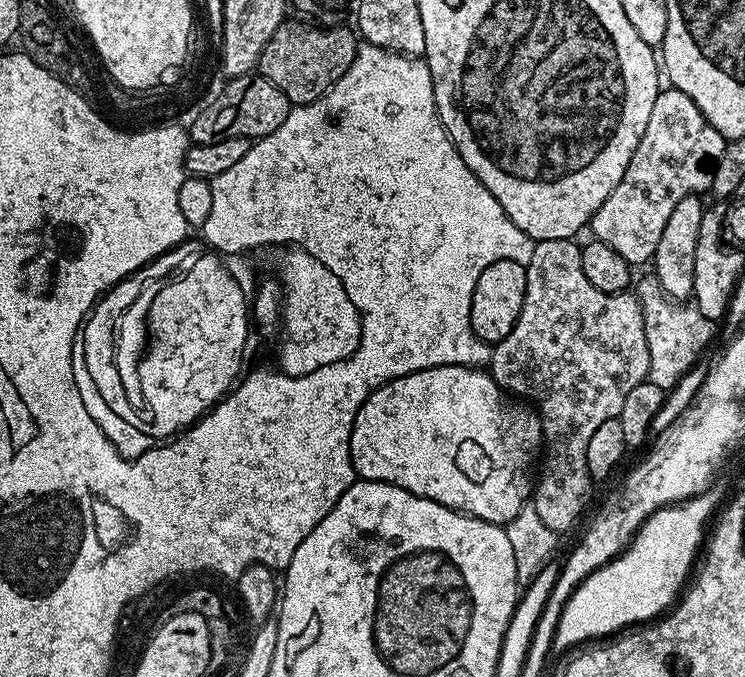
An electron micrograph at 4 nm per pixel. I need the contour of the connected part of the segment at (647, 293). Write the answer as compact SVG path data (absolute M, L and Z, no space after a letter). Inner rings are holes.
M648 274L641 282L638 299L646 326L646 346L650 350L647 383L671 390L697 365L704 347L711 342L717 325L710 318L706 318L706 314L702 314L702 310L698 310L695 303L677 302L668 297L652 274Z

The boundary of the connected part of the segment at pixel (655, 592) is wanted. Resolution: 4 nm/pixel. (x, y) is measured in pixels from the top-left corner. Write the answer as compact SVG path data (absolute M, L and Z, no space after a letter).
M694 495L679 506L663 507L653 513L641 525L631 544L615 560L590 573L577 585L561 610L560 620L557 622L555 636L552 639L553 653L564 652L567 648L590 639L591 636L604 636L607 632L616 631L619 633L629 626L651 621L659 617L677 599L678 593L685 587L693 571L692 559L695 558L699 548L701 551L702 541L706 536L704 523L707 522L708 515L716 504L715 498L708 495Z

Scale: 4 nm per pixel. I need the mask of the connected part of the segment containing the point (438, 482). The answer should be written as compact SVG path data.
M447 364L437 368L421 368L418 372L411 372L400 376L397 380L390 380L380 388L375 388L362 402L358 414L354 418L354 426L350 434L350 454L352 465L357 477L361 480L377 480L398 486L415 496L426 498L430 502L438 502L455 512L463 512L465 516L473 516L491 524L508 525L522 510L524 504L529 503L534 496L534 477L538 472L538 461L544 447L544 431L540 421L540 413L535 407L521 402L499 388L496 380L487 371L478 368L468 368L464 364Z

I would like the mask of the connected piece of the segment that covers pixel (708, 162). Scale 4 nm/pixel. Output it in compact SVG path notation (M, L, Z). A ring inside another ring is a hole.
M665 88L658 94L654 102L654 110L650 110L650 122L646 122L646 134L638 142L634 154L630 158L630 166L626 166L626 174L622 174L622 182L610 190L610 198L602 202L600 209L592 215L590 232L595 239L601 240L610 250L622 254L626 262L633 266L647 265L651 261L654 250L658 250L658 242L662 242L662 230L666 230L666 222L674 206L682 202L682 198L704 194L711 189L712 179L718 166L718 158L722 158L725 139L694 106L694 102L677 88Z

